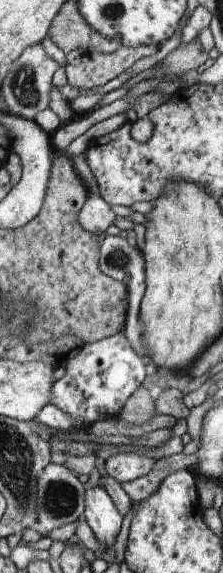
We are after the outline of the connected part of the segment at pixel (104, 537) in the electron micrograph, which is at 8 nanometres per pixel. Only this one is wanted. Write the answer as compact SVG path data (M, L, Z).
M101 482L94 486L86 484L86 510L84 518L90 526L96 540L107 547L113 548L115 539L121 531L123 523L122 512L118 509L118 504L109 495L106 487Z

